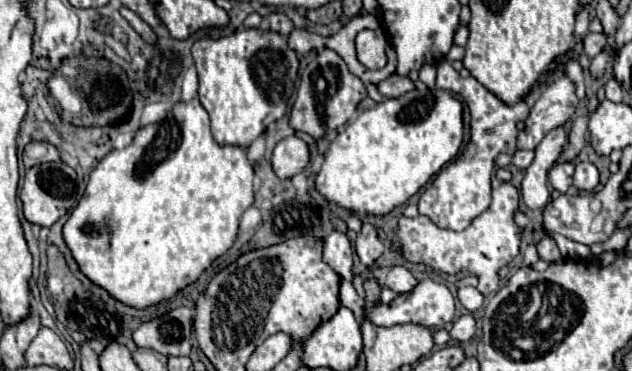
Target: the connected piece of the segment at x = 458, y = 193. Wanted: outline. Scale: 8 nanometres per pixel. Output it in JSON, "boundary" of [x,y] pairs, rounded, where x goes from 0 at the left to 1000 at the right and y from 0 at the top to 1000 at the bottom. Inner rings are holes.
{"boundary":[[[707,159],[691,175],[691,235],[717,256],[729,256],[745,310],[745,375],[733,412],[710,434],[672,504],[663,531],[663,574],[676,580],[691,612],[733,623],[742,601],[764,574],[777,547],[777,472],[783,456],[783,423],[790,412],[812,418],[818,407],[818,326],[831,326],[837,310],[837,256],[821,267],[815,283],[799,283],[774,240],[767,240],[752,208],[729,208]]]}

